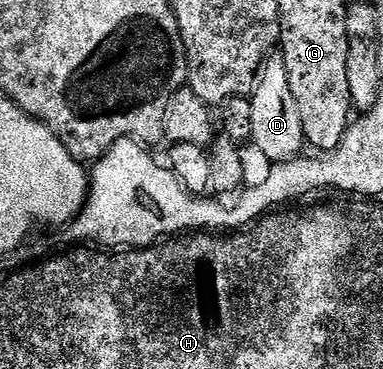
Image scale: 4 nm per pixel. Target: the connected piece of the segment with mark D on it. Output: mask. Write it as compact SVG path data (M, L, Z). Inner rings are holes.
M272 55L263 62L259 70L259 80L249 98L250 117L252 119L251 141L271 163L293 161L305 149L301 111L297 111L297 99L289 88L289 75L285 71L282 56Z

